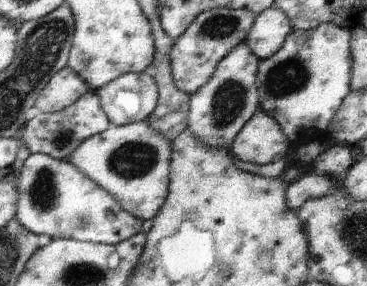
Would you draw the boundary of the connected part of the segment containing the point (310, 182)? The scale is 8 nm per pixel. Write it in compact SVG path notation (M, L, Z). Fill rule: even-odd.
M321 175L302 176L300 180L287 182L285 191L286 207L297 212L304 202L332 193L340 187L340 183L341 181L332 180Z

